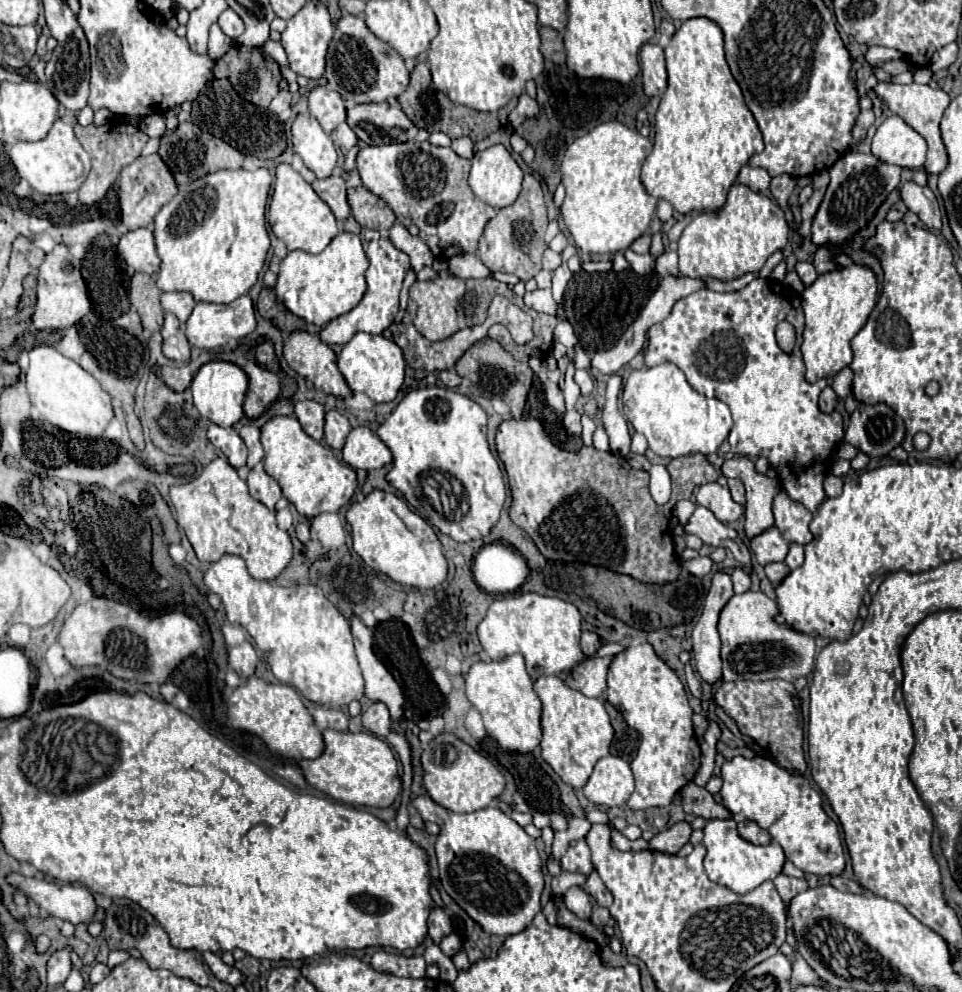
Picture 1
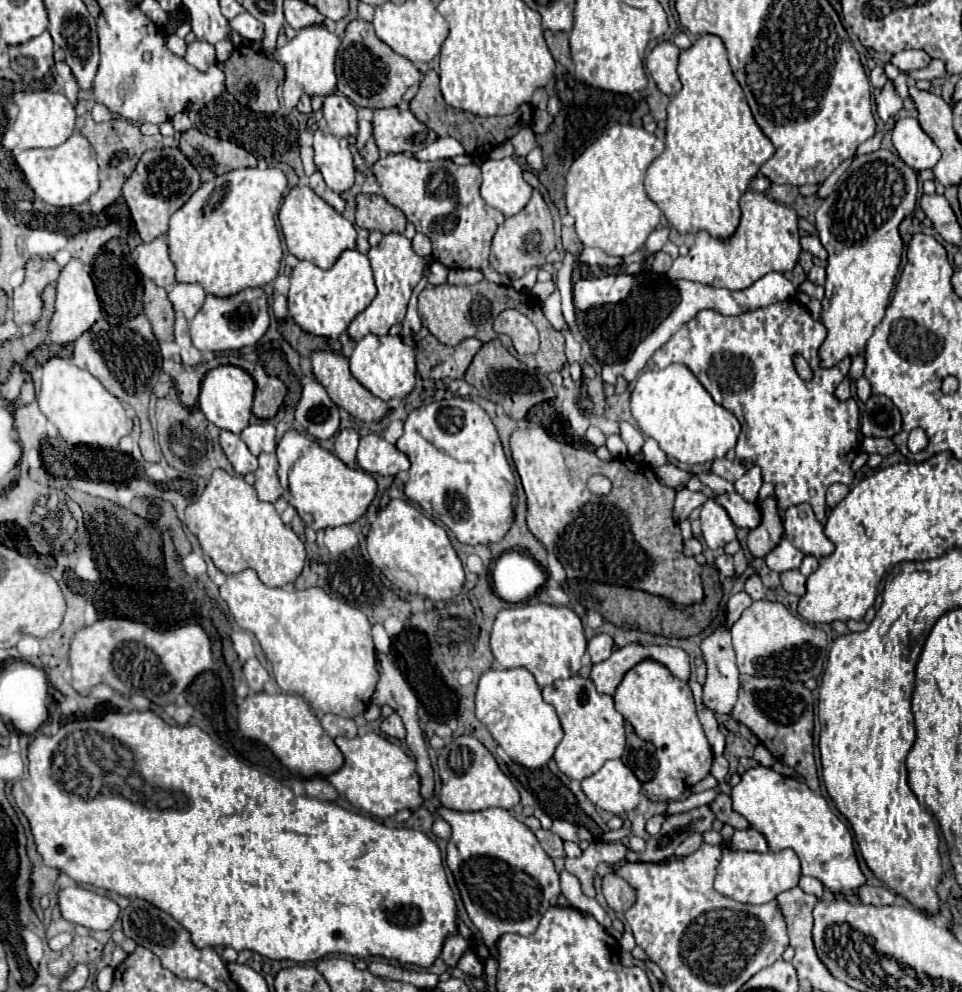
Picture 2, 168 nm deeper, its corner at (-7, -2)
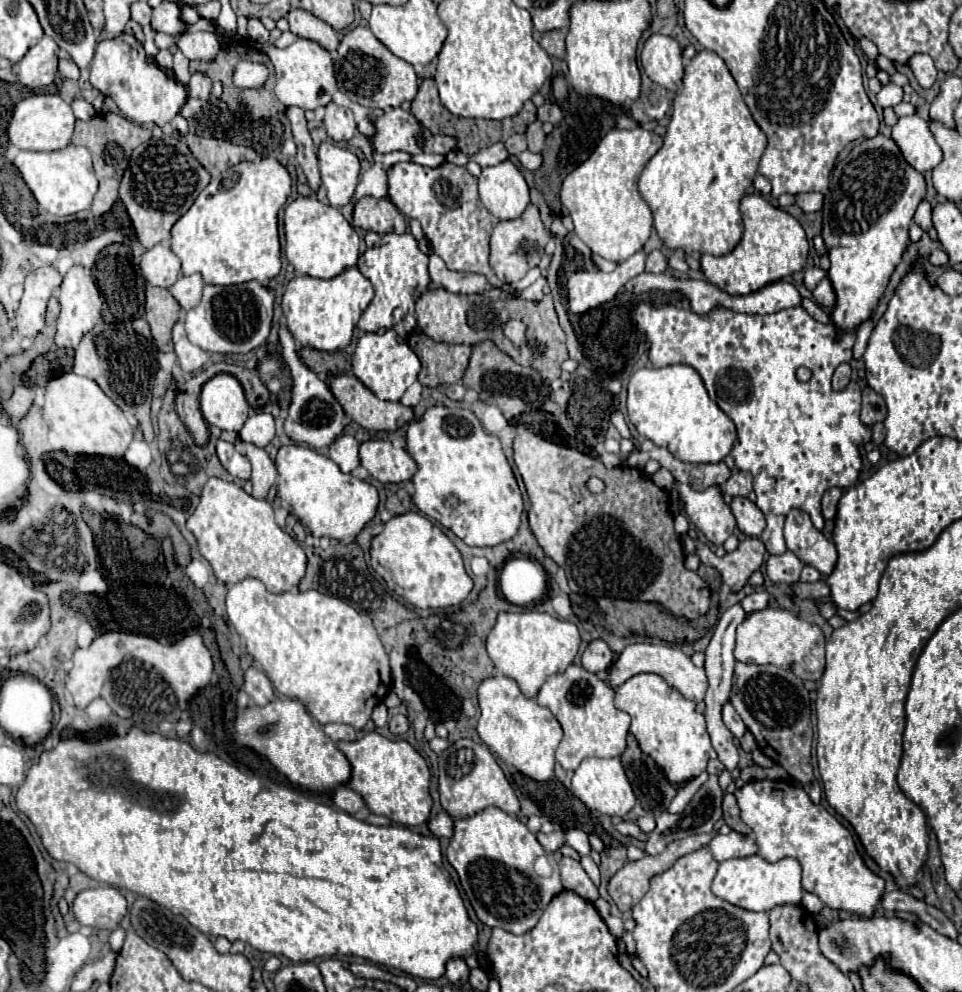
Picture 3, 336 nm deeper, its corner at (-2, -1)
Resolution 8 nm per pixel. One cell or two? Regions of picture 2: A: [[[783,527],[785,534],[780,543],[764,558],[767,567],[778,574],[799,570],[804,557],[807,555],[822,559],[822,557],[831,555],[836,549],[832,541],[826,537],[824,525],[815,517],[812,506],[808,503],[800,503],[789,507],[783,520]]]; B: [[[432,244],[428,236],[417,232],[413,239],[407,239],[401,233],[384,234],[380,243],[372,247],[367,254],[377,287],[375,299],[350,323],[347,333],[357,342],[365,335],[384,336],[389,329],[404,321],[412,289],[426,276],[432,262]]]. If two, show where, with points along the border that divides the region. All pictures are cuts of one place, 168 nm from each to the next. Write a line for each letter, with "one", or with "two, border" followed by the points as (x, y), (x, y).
A: two, border (784, 534), (794, 545), (804, 556)
B: two, border (412, 240), (411, 246), (413, 249), (418, 254), (430, 258)

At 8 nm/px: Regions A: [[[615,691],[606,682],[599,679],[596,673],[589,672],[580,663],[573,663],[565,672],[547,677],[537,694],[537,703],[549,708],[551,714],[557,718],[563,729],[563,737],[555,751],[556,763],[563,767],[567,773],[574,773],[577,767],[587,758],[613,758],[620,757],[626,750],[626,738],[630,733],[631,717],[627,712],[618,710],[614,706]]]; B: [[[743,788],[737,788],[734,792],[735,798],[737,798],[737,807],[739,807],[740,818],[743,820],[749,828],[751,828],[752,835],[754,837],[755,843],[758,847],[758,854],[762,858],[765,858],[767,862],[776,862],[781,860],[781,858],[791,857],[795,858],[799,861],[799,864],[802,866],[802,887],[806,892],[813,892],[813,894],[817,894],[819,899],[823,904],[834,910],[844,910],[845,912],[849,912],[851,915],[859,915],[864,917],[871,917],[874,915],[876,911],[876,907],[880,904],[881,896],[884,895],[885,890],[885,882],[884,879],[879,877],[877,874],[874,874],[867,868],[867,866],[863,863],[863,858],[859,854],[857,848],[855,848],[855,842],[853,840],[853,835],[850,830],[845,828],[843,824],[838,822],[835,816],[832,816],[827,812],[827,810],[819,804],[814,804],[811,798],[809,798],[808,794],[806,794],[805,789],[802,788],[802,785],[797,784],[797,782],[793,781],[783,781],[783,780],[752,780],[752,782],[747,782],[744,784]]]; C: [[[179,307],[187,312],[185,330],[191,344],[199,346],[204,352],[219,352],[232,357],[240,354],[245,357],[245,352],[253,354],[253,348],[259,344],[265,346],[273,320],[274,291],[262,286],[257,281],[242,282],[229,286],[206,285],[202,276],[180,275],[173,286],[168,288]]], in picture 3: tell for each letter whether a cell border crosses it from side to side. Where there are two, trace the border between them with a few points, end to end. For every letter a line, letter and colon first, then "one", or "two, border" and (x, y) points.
A: one
B: one
C: two, border (206, 285), (201, 291), (199, 302), (189, 310)

